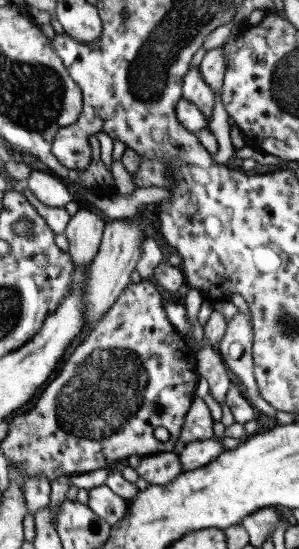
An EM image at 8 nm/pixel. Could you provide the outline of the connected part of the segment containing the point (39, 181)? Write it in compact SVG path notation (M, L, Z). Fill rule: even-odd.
M31 170L26 182L32 195L48 208L64 208L68 202L75 200L66 181L54 174Z

